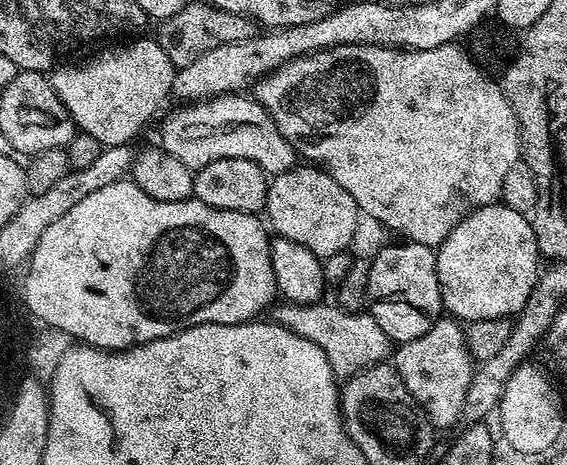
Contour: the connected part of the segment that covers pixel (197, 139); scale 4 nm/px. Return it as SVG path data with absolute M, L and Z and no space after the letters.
M247 93L218 94L215 98L196 100L185 110L176 110L160 126L159 145L170 156L186 164L193 172L206 168L214 160L237 158L256 162L265 174L275 176L297 165L295 148L282 136L278 124L262 108L255 97Z

